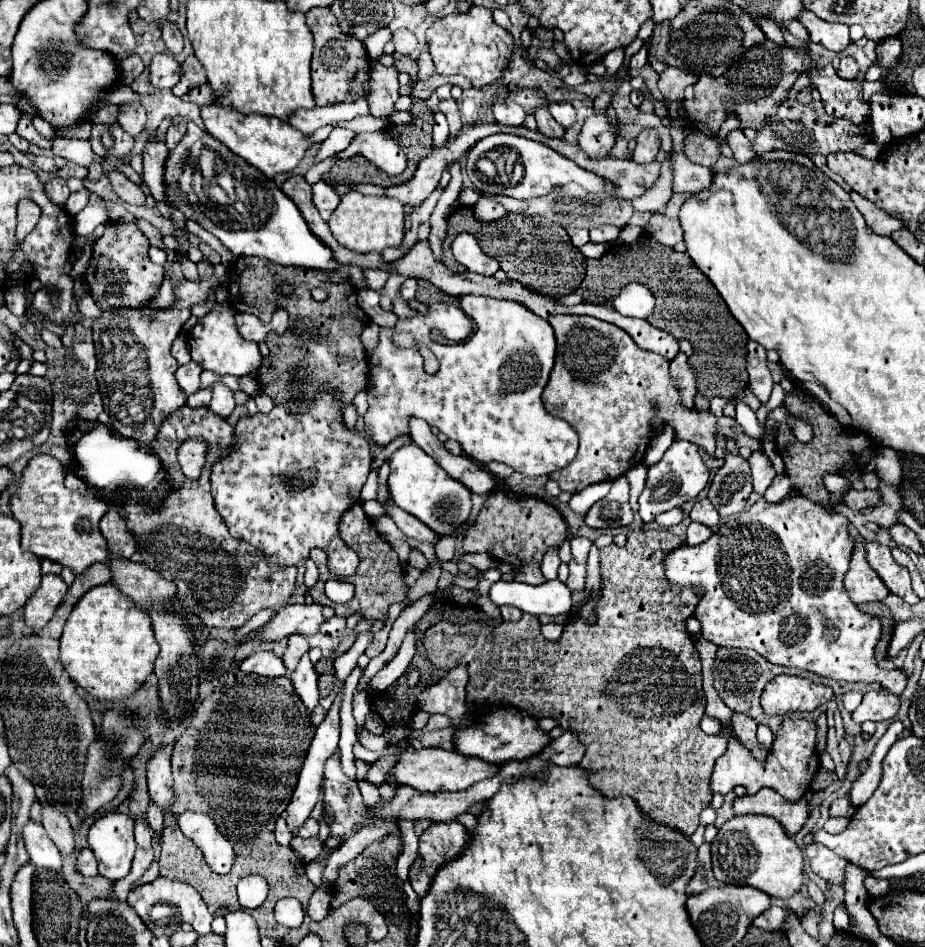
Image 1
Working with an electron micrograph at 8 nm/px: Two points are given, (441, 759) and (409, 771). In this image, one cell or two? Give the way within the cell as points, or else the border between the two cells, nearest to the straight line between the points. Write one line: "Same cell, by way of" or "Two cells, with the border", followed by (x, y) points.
Same cell, by way of (424, 762)

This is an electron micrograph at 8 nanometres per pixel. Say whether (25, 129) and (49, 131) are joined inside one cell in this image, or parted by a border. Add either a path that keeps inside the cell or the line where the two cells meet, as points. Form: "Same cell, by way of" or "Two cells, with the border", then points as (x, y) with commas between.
Two cells, with the border (33, 117), (31, 121), (33, 122), (33, 126), (36, 128), (36, 130), (38, 130), (39, 134), (41, 136), (44, 136), (44, 138), (53, 138)

